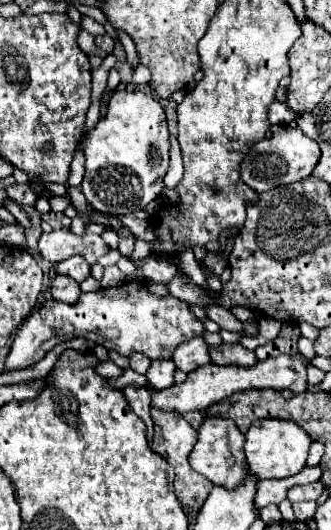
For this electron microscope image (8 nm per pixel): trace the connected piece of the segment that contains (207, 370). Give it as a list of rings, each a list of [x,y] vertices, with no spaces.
[[[279,355],[279,357],[267,357],[265,361],[257,361],[251,367],[237,367],[237,365],[203,365],[201,369],[195,369],[187,375],[185,383],[181,385],[173,385],[171,389],[163,389],[163,391],[153,391],[151,399],[153,399],[153,407],[159,409],[177,409],[179,413],[187,413],[187,411],[201,411],[207,409],[207,405],[213,405],[215,401],[221,401],[223,397],[229,397],[231,393],[237,391],[247,391],[247,389],[289,389],[293,393],[305,393],[309,391],[307,385],[307,369],[309,359],[303,355]]]

